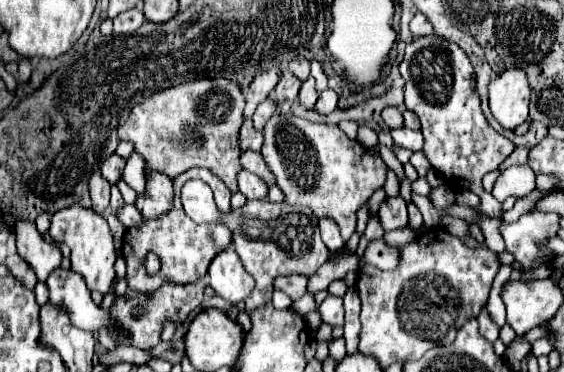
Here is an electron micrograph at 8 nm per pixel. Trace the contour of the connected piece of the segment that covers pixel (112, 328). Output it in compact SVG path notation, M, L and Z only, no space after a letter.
M56 269L56 271L48 277L48 283L46 283L46 285L48 285L48 291L50 291L48 303L50 303L52 307L56 307L56 309L68 313L70 321L74 323L74 327L84 329L84 331L90 331L90 333L94 333L94 335L98 335L100 329L106 329L106 333L108 333L112 339L116 339L118 345L132 345L132 337L128 335L128 331L124 331L124 329L120 327L120 323L116 323L116 319L112 319L110 309L102 309L102 307L98 307L98 305L92 301L88 287L86 287L84 279L82 279L78 273L74 273L74 271L64 271L64 269Z

